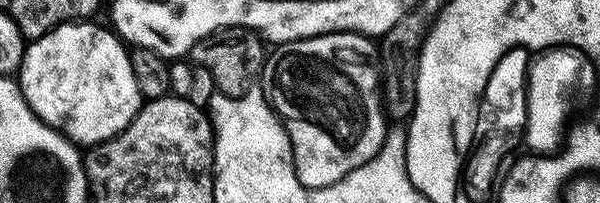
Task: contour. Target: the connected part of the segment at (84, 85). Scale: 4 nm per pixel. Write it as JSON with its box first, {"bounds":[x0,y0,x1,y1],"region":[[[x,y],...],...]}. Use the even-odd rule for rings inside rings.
{"bounds":[17,22,145,146],"region":[[[72,22],[70,24],[59,24],[53,30],[49,30],[41,38],[30,41],[28,43],[23,61],[17,73],[17,83],[21,94],[25,98],[25,102],[33,110],[33,114],[37,114],[37,118],[41,118],[41,122],[45,122],[49,127],[56,128],[62,136],[66,136],[72,144],[76,146],[94,146],[113,139],[117,133],[124,132],[129,126],[129,122],[133,122],[133,118],[138,114],[139,109],[143,107],[145,101],[139,87],[137,86],[137,78],[133,74],[133,66],[131,65],[131,53],[128,45],[116,35],[110,27],[95,24],[96,22]]]}

